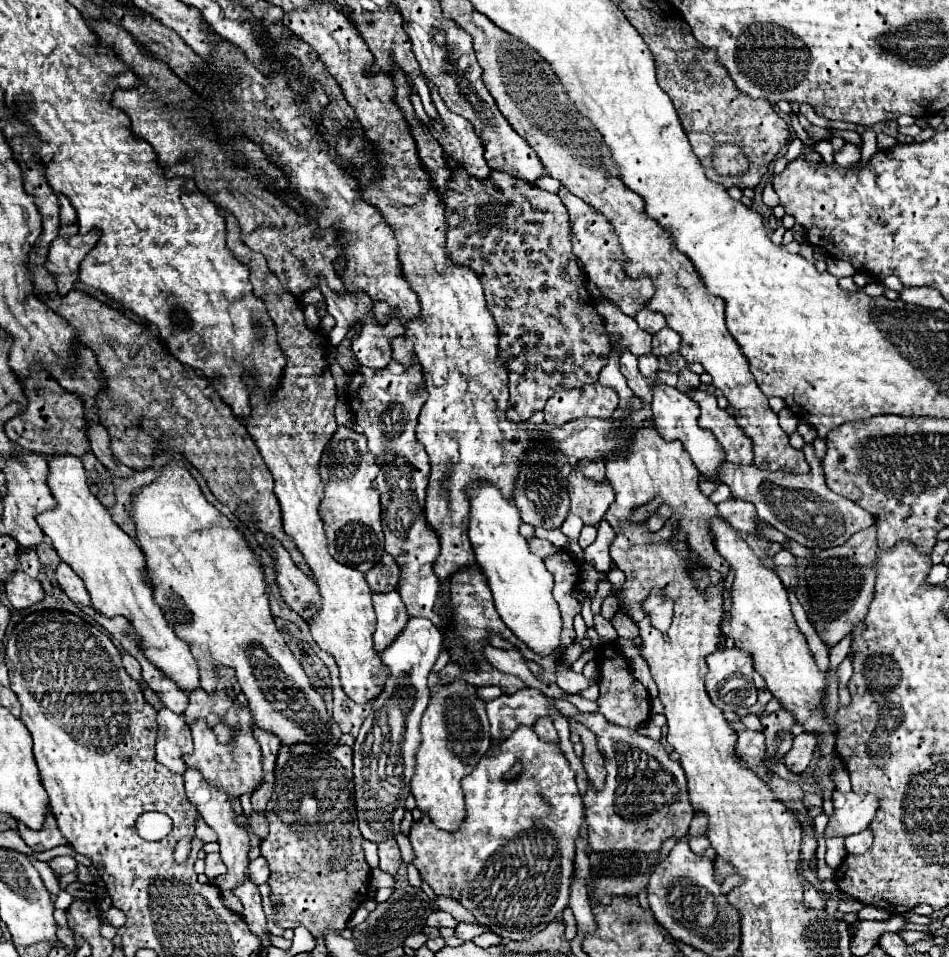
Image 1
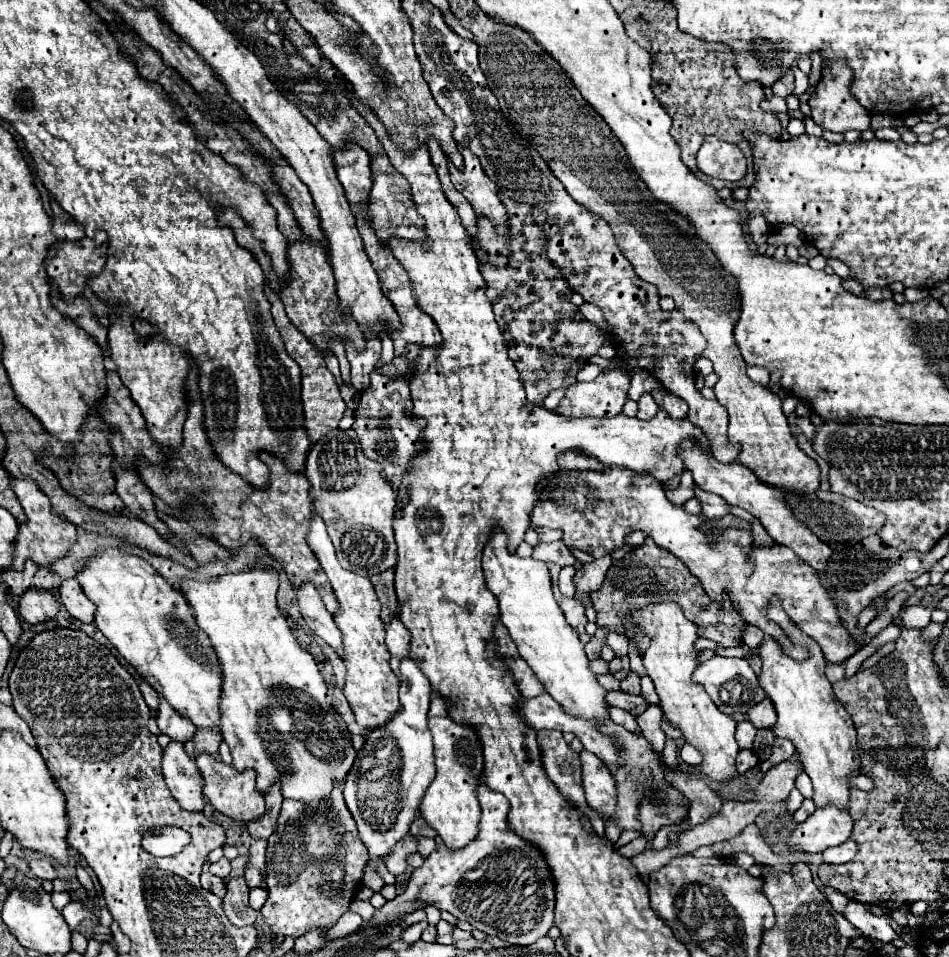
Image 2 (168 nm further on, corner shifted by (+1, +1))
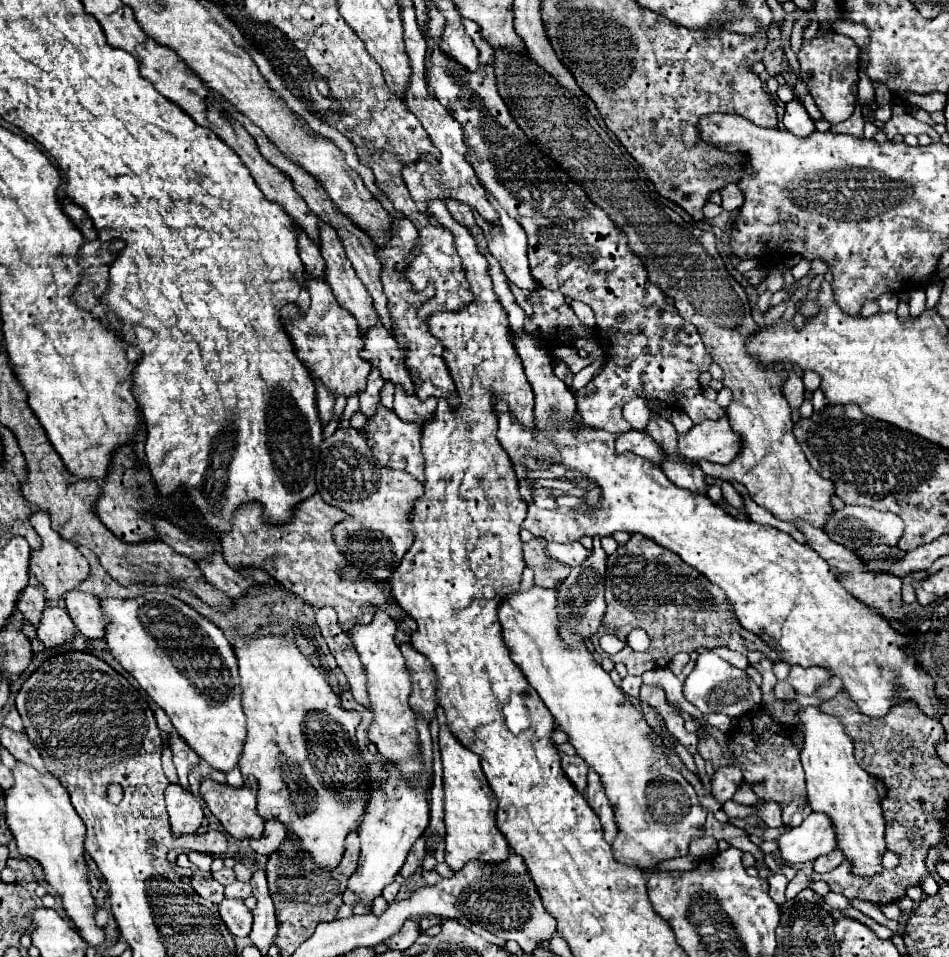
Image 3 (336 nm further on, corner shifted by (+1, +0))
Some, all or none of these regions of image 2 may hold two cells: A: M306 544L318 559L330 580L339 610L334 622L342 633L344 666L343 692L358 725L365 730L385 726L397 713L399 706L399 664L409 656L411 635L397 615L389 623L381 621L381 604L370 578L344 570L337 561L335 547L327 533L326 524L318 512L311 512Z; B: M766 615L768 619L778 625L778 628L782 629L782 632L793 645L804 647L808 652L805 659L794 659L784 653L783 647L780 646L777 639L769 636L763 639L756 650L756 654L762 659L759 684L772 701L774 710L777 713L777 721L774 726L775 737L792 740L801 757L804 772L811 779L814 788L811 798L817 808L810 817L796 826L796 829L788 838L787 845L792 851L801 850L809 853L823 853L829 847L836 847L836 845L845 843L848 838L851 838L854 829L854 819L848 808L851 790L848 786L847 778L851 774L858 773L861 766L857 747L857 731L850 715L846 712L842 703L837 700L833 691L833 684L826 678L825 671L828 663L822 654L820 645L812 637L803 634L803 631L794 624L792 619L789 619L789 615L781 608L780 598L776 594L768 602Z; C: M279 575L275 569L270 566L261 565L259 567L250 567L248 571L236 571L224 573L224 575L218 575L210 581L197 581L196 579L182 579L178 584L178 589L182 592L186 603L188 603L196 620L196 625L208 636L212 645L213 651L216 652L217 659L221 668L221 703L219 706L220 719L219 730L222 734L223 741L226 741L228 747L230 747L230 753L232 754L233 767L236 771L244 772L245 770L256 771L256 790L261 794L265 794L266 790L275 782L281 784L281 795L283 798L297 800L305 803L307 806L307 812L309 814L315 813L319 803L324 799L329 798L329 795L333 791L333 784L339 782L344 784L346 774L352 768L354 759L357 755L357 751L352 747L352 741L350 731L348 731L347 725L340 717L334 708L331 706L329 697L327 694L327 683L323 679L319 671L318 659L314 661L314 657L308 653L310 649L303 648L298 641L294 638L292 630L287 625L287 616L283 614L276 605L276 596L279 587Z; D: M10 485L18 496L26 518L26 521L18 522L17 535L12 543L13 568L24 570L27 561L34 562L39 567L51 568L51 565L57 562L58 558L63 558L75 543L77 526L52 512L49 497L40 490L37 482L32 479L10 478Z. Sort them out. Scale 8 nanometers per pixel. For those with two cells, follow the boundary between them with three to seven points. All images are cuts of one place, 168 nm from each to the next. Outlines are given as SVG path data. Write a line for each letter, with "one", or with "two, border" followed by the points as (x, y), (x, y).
A: two, border (385, 624), (383, 642), (389, 654), (388, 663), (398, 676)
B: two, border (847, 807), (829, 804), (817, 808)
C: one
D: one

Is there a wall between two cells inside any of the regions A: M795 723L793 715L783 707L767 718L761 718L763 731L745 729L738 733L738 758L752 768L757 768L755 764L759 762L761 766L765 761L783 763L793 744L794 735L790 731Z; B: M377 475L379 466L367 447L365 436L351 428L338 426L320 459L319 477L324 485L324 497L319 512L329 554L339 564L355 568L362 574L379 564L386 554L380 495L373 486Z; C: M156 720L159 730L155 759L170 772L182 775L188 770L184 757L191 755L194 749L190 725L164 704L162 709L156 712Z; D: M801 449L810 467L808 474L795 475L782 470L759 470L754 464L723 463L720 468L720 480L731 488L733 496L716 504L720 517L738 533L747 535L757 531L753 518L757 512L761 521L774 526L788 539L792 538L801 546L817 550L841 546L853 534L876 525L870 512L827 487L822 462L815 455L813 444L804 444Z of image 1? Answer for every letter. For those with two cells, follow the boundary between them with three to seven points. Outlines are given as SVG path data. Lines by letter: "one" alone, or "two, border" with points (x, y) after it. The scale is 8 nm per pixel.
A: two, border (762, 731), (765, 738), (764, 761)
B: one
C: one
D: two, border (731, 497), (751, 502), (756, 511)

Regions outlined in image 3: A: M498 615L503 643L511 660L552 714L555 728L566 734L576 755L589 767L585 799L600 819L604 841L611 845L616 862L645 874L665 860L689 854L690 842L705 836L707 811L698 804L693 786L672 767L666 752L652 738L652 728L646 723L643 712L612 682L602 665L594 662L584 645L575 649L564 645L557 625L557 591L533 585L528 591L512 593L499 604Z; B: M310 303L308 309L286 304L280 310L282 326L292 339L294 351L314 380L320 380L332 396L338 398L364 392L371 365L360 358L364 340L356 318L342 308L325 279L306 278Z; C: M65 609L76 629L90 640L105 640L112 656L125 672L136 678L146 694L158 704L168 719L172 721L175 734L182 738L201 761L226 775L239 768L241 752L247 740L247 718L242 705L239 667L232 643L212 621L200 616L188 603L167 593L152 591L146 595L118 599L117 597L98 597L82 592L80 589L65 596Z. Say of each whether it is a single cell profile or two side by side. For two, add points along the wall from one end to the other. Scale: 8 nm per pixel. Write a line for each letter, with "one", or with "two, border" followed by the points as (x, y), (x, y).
A: two, border (589, 769), (599, 777), (603, 792), (613, 812), (617, 833), (610, 844)
B: one
C: two, border (101, 599), (100, 606), (108, 620), (104, 626), (105, 639)

